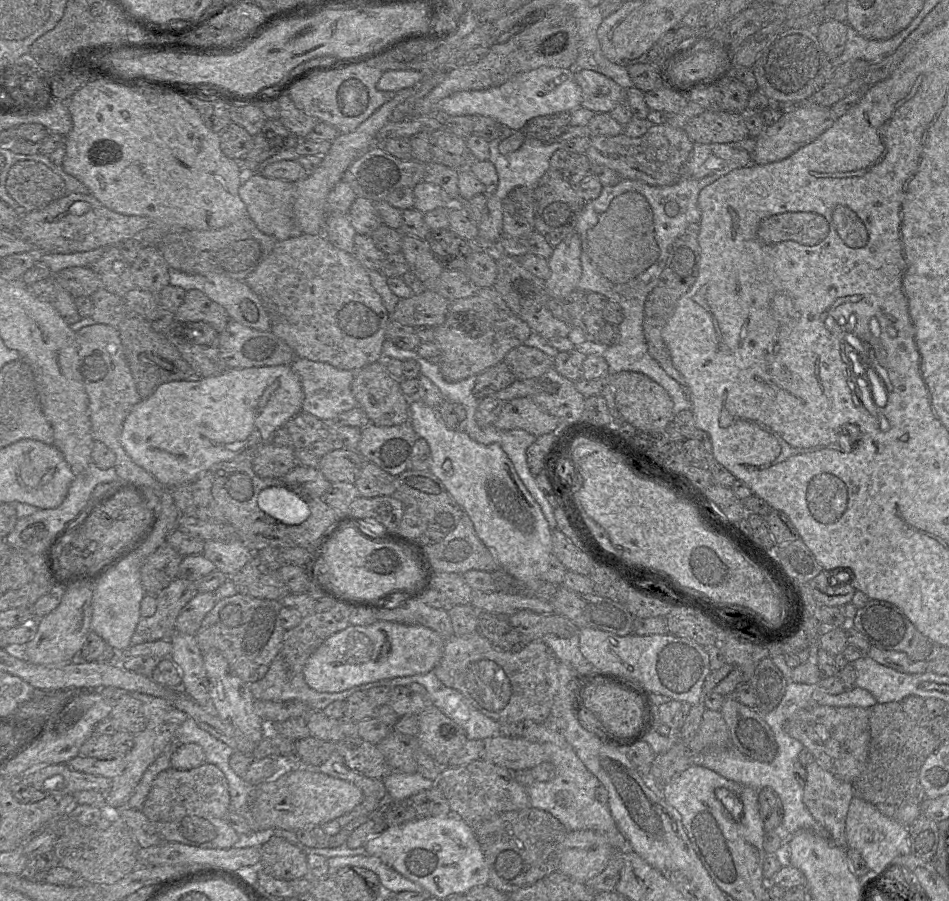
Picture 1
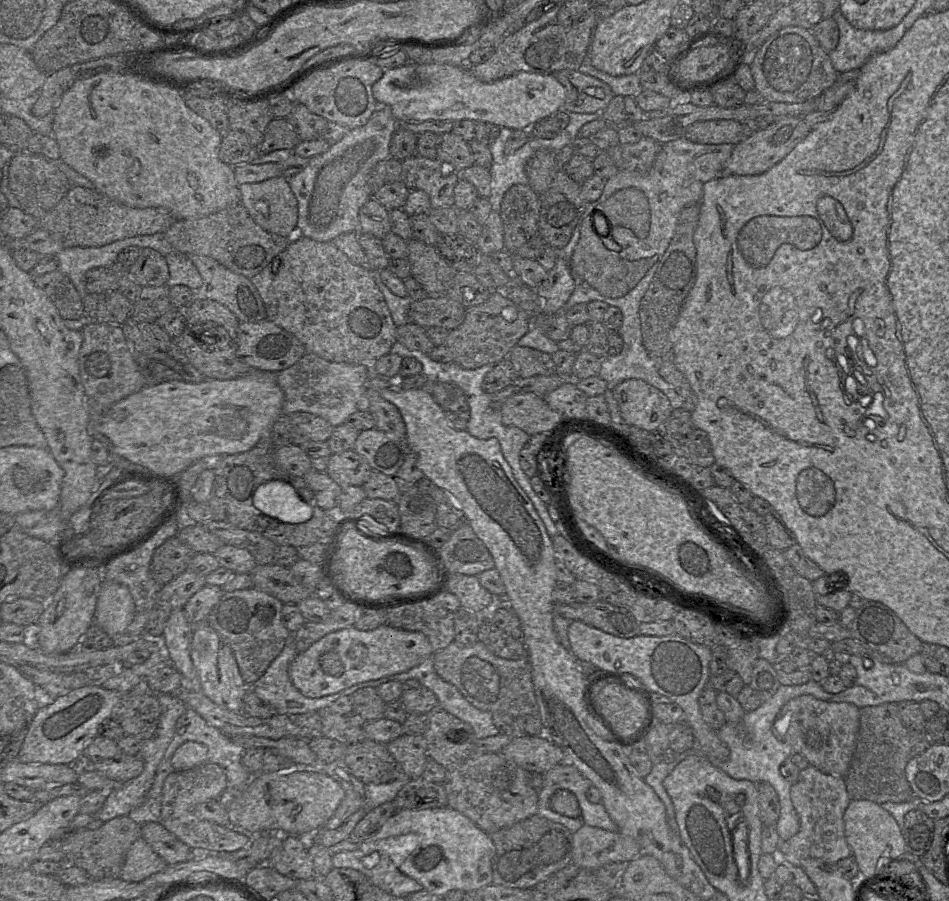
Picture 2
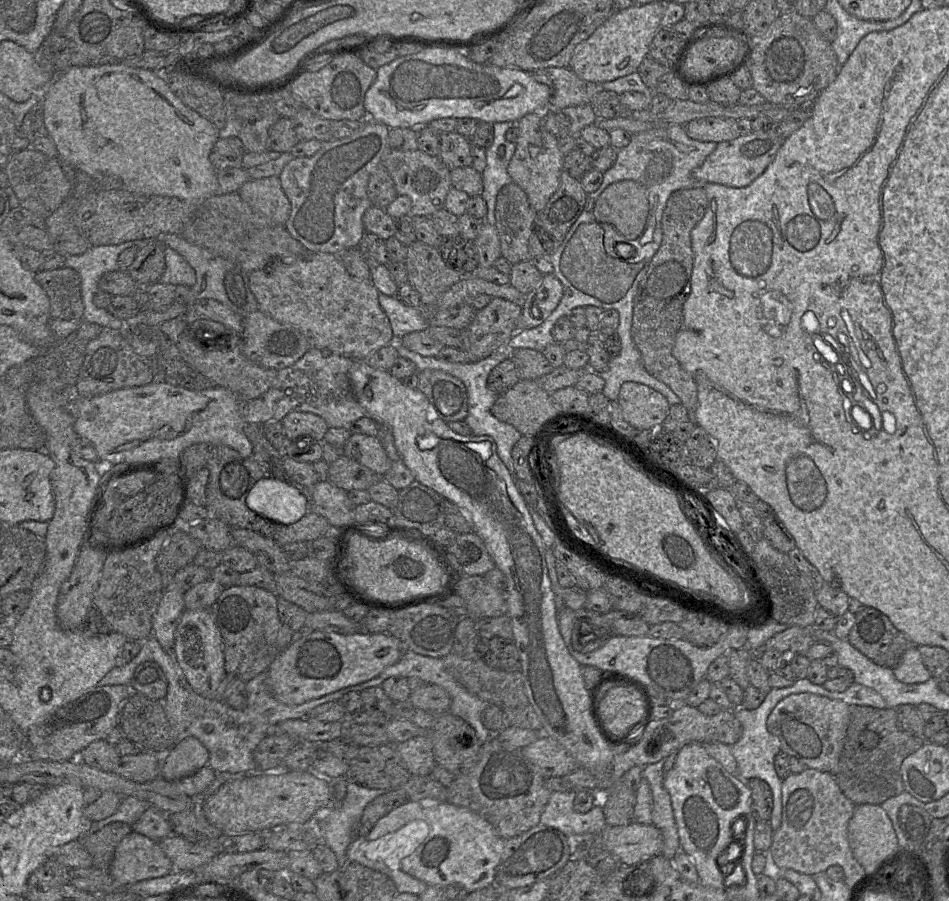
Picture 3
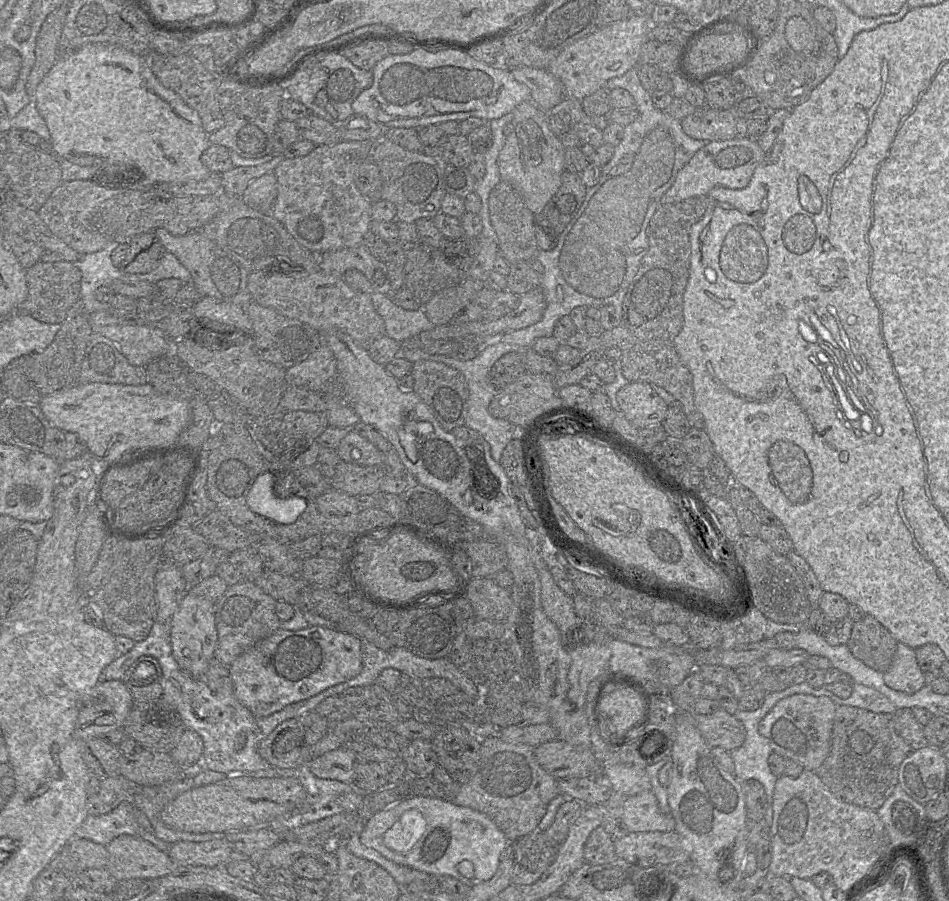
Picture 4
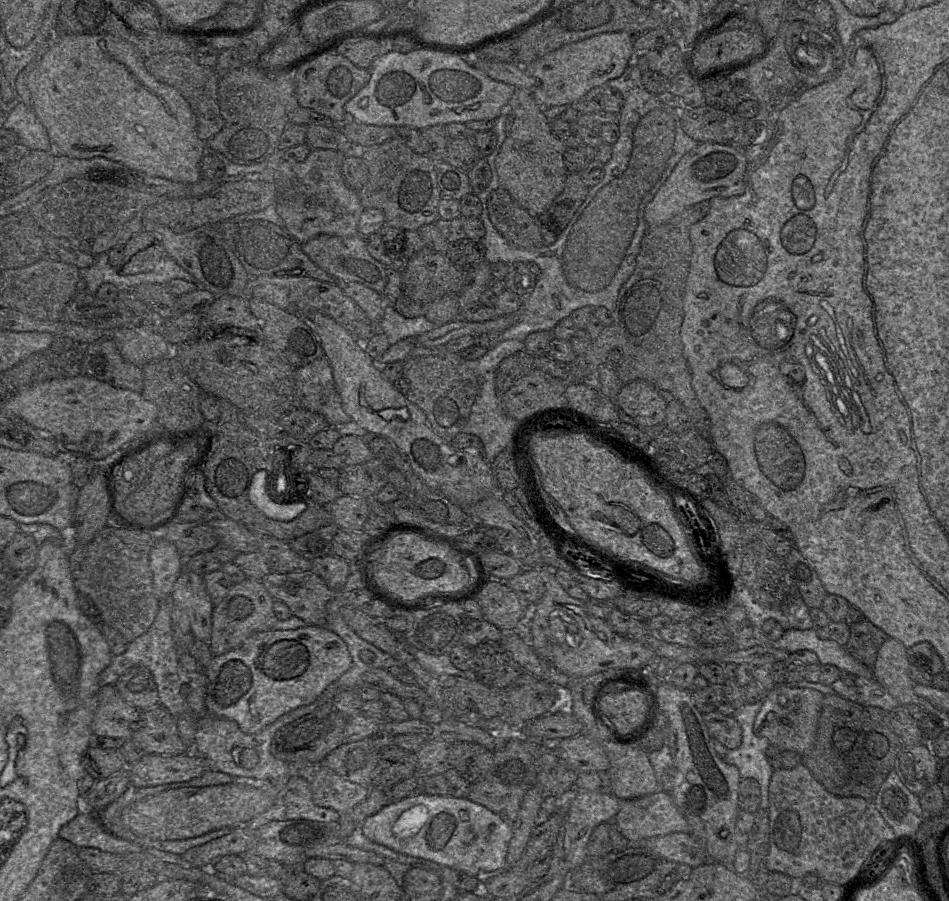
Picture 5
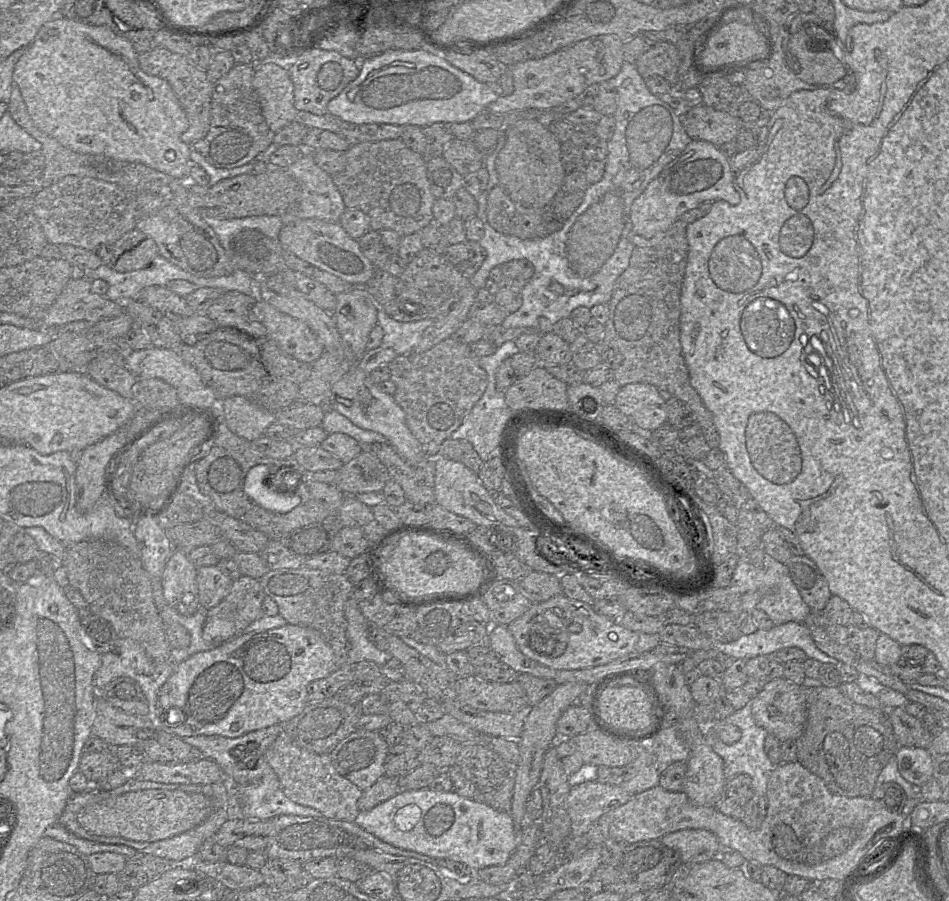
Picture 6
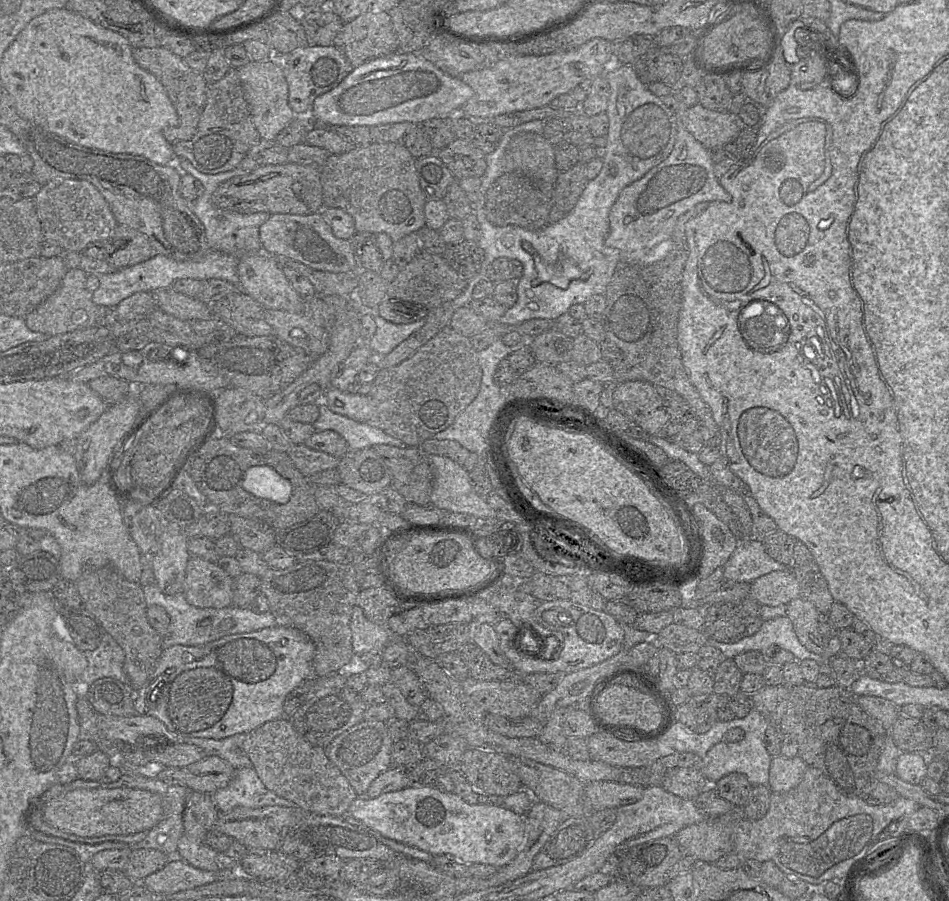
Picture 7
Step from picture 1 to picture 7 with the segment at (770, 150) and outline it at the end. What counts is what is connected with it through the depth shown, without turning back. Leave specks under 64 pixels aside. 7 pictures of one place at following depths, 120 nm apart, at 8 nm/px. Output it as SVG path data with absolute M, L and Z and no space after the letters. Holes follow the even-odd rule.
M685 128L677 131L676 142L670 155L650 169L643 177L625 187L609 212L609 233L605 244L618 249L622 263L642 263L645 255L661 242L672 239L678 218L701 202L730 202L731 195L720 185L714 175L714 163L709 151Z

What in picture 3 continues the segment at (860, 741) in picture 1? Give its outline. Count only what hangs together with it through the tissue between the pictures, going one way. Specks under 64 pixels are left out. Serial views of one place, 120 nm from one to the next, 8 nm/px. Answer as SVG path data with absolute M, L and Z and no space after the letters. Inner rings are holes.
M812 693L783 698L766 721L767 731L778 738L781 752L796 758L807 768L831 772L838 764L849 723L849 705Z

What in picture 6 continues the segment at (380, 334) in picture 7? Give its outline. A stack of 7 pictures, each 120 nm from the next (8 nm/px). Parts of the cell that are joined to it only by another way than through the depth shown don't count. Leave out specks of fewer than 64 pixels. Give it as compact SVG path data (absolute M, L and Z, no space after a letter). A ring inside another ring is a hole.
M378 309L377 325L383 329L383 338L380 347L390 348L397 355L407 355L413 352L418 345L427 327L431 325L431 319L423 319L414 322L399 322L390 318L382 309Z

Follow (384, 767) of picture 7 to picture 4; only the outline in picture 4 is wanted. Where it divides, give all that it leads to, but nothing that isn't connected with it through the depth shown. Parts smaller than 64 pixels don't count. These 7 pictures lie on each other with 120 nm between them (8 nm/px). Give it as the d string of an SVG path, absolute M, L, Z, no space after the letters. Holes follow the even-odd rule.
M341 747L312 758L308 763L308 769L321 779L351 783L354 779L356 758L356 752Z

